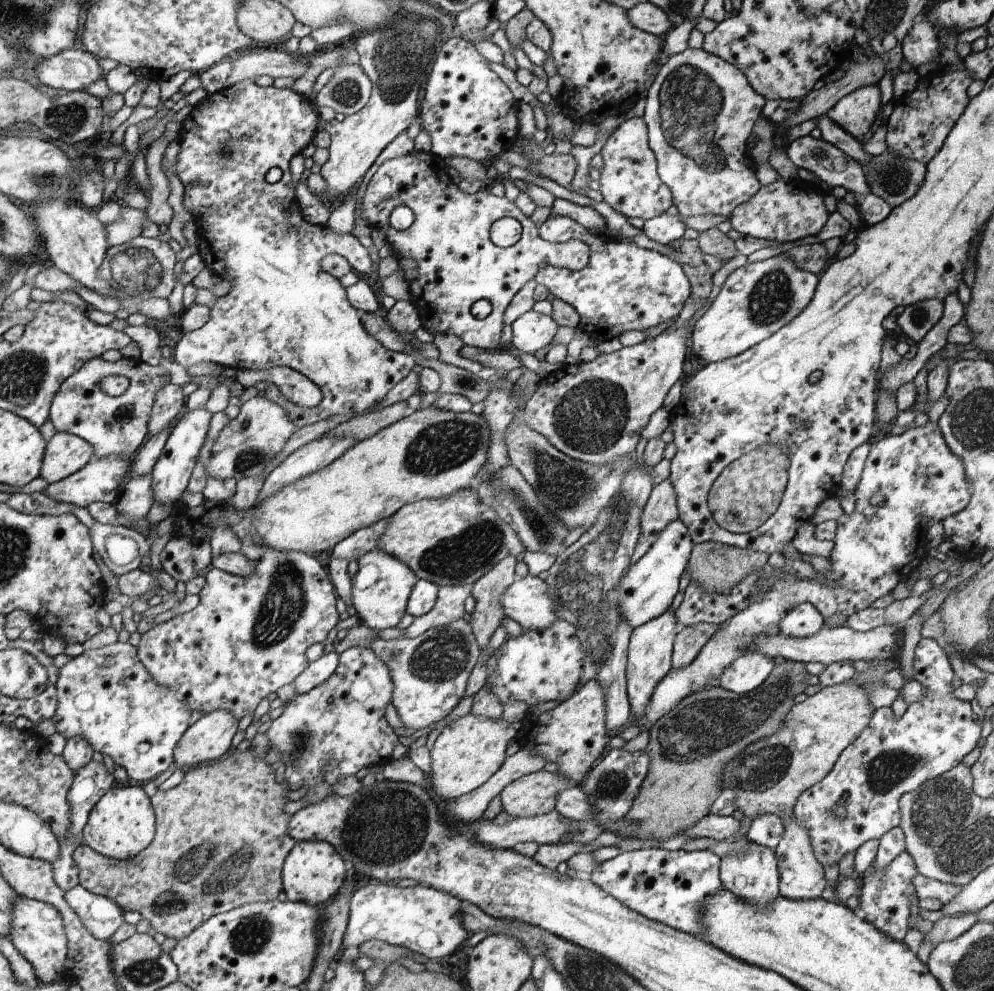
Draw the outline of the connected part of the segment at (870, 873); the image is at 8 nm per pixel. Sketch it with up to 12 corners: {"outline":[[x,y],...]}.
{"outline":[[906,850],[863,873],[864,918],[892,940],[906,936],[919,898]]}

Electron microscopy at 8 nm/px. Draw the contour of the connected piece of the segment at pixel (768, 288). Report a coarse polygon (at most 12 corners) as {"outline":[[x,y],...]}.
{"outline":[[785,253],[737,268],[696,322],[707,365],[762,343],[810,304]]}

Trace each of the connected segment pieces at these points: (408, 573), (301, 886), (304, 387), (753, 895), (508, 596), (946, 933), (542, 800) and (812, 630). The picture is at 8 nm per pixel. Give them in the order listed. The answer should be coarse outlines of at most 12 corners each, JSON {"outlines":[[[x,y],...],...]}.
{"outlines":[[[374,549],[352,580],[357,616],[374,630],[400,624],[419,577]],[[324,841],[295,845],[284,864],[290,901],[323,906],[346,878]],[[288,366],[259,371],[237,368],[245,388],[262,382],[278,386],[286,400],[314,408],[318,386]],[[770,847],[722,858],[726,890],[766,908],[782,878]],[[516,578],[500,598],[504,616],[526,630],[559,619],[546,582]],[[978,912],[944,916],[921,942],[936,946],[964,934]],[[539,770],[499,795],[512,819],[554,811],[564,788],[560,772]],[[812,603],[787,612],[780,633],[808,638],[825,620]]]}

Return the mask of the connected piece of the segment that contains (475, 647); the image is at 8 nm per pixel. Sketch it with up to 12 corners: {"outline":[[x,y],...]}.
{"outline":[[439,587],[400,639],[370,646],[394,708],[420,730],[450,715],[479,656],[464,602]]}

